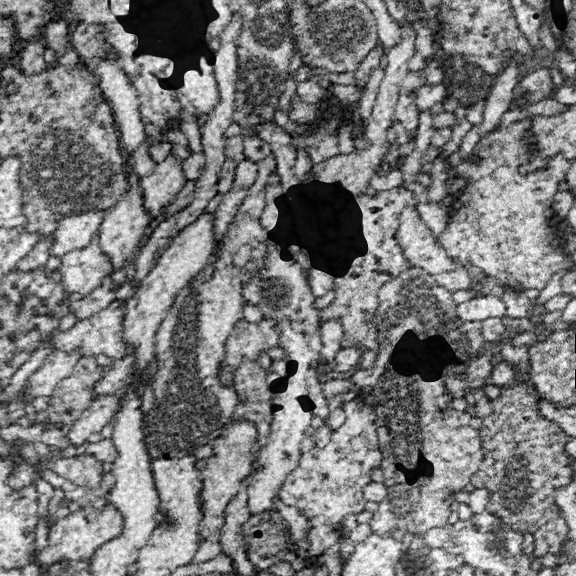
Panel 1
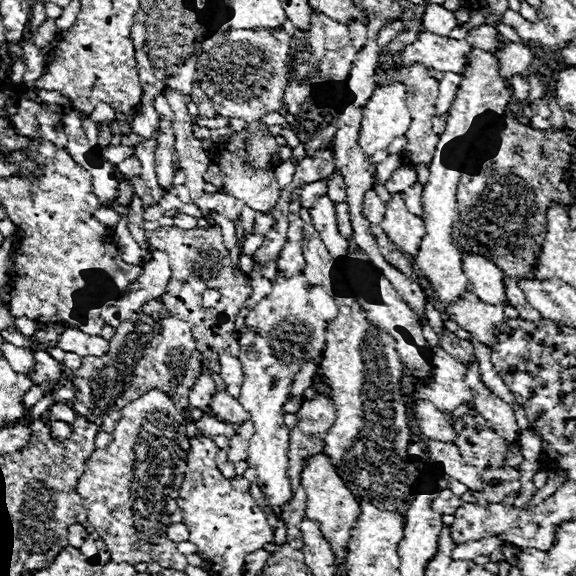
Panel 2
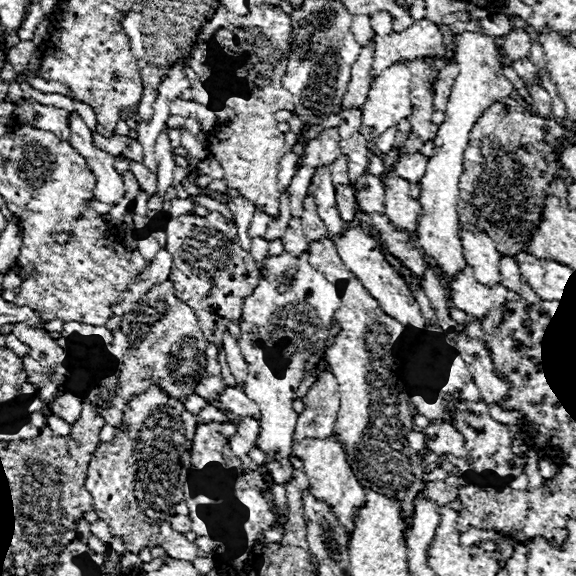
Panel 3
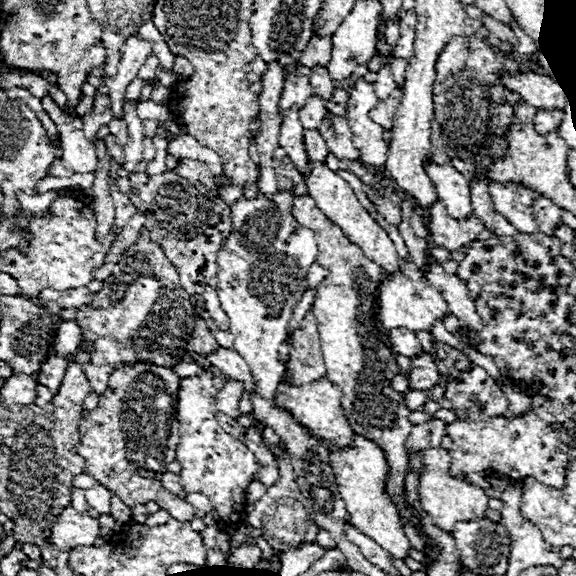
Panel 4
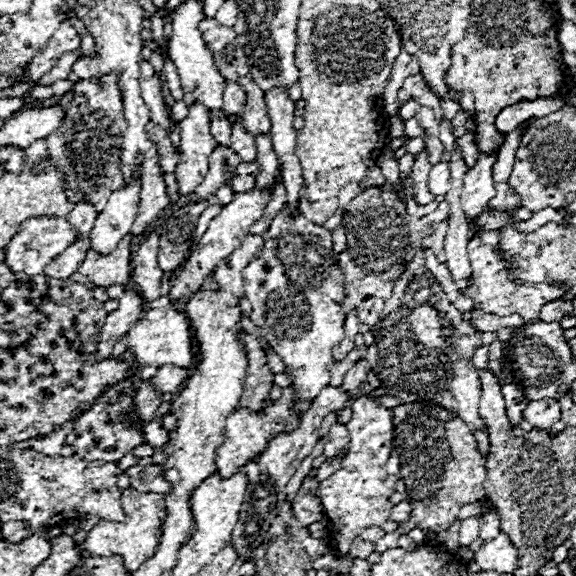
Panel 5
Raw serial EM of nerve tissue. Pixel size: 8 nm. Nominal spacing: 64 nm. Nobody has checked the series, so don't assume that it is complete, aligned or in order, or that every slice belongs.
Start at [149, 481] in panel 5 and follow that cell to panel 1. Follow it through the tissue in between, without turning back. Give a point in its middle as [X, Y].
[103, 452]

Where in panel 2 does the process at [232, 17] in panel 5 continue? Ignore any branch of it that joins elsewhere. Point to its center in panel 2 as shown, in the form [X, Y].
[359, 32]

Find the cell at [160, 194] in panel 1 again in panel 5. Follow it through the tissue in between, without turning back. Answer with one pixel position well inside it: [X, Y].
[195, 143]

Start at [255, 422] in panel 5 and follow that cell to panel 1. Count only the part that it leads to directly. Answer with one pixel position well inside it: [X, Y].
[231, 462]

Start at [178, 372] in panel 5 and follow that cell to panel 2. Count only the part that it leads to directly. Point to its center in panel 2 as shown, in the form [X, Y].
[430, 421]

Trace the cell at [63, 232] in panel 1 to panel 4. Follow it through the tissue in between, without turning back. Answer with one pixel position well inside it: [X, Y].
[452, 188]

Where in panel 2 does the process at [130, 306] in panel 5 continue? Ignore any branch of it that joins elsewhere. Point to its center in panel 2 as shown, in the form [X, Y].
[499, 414]

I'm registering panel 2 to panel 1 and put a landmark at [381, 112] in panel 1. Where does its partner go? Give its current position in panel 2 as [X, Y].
[192, 152]

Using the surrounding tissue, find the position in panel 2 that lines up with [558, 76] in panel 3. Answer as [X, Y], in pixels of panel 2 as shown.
[557, 89]

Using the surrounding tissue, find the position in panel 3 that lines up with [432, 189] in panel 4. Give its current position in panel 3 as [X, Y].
[457, 248]

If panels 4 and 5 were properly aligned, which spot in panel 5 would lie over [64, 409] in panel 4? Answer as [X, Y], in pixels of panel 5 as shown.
[503, 435]

